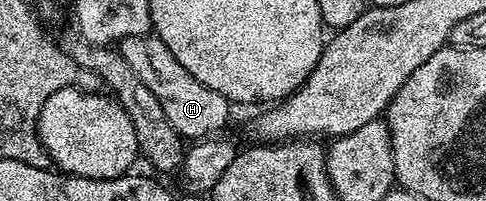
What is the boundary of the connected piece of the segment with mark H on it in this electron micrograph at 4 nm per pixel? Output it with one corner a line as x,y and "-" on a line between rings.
155,34
143,36
132,36
120,41
119,51
123,58
127,60
131,69
139,76
140,81
147,86
163,106
163,111
167,116
177,134
189,142
196,142
206,138
213,138
217,132
229,120
229,108
231,102
223,94
215,94
199,78
195,78
167,50
167,46

